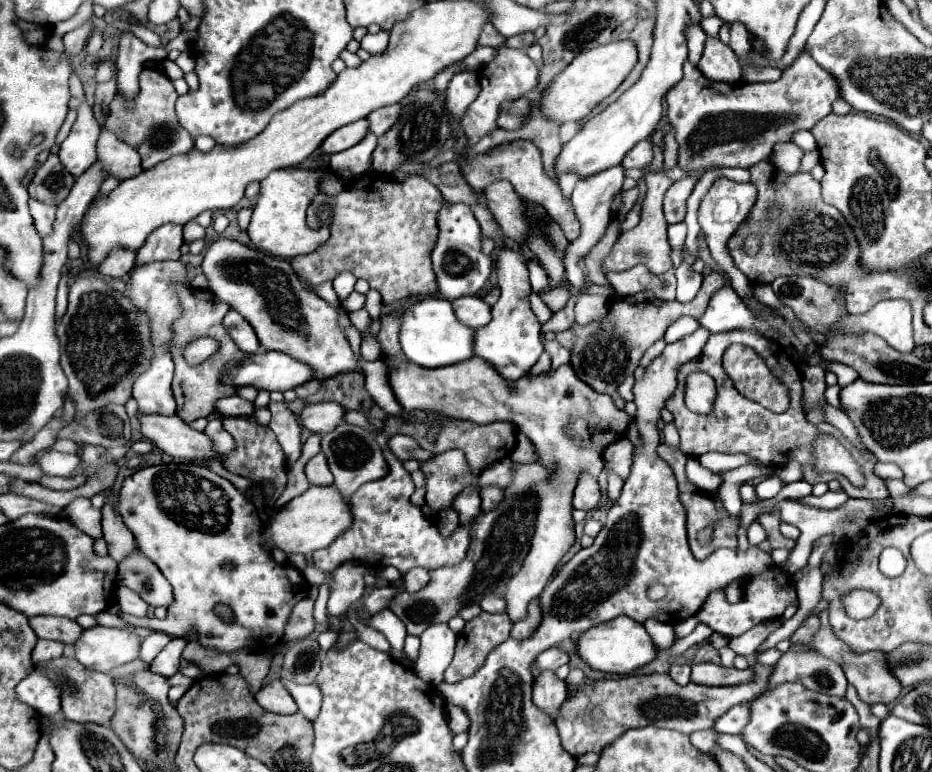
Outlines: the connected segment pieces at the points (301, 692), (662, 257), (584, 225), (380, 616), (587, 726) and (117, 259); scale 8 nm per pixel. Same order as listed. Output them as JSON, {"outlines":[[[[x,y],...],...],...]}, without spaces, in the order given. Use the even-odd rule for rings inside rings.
{"outlines":[[[[282,681],[282,683],[290,691],[294,701],[298,703],[300,713],[306,715],[310,721],[314,721],[318,711],[320,711],[320,705],[322,705],[320,687],[316,683],[310,683],[310,685],[298,685],[298,683],[292,683],[292,681]]],[[[672,127],[668,129],[668,133],[666,133],[666,137],[664,137],[664,143],[666,143],[666,149],[664,149],[664,165],[662,165],[662,171],[658,171],[658,173],[648,173],[648,175],[644,177],[644,179],[646,179],[646,185],[648,185],[648,195],[646,195],[646,199],[644,199],[644,203],[642,203],[642,219],[640,219],[640,223],[638,223],[634,229],[624,231],[624,233],[620,235],[620,239],[614,243],[612,251],[606,255],[606,259],[603,261],[602,271],[604,274],[626,271],[635,266],[635,262],[644,263],[654,275],[660,275],[660,273],[664,273],[666,269],[672,267],[672,259],[670,259],[672,249],[670,249],[668,239],[666,239],[666,227],[668,227],[668,223],[664,221],[664,215],[662,215],[662,199],[664,199],[664,193],[666,193],[668,187],[674,183],[674,181],[666,175],[666,171],[670,171],[672,167],[676,167],[676,155],[678,155],[678,143],[676,143],[676,139],[674,139]],[[638,251],[644,251],[646,255],[644,255],[644,257],[638,257],[638,255],[636,255]]],[[[622,165],[610,167],[606,171],[600,171],[598,175],[592,175],[588,179],[582,179],[576,183],[574,193],[572,193],[572,205],[574,205],[574,213],[580,221],[580,237],[574,239],[568,247],[566,247],[566,276],[570,287],[574,293],[582,290],[586,285],[586,276],[580,261],[582,257],[602,239],[608,223],[610,223],[610,203],[614,199],[614,195],[622,189],[622,181],[624,181],[624,169]],[[606,223],[606,225],[604,225]]],[[[382,609],[376,615],[372,615],[372,619],[366,625],[380,631],[388,639],[388,643],[392,645],[392,657],[396,661],[402,661],[410,667],[414,665],[402,651],[402,643],[404,643],[404,637],[406,637],[406,627],[390,609]]],[[[754,665],[754,681],[734,687],[706,687],[706,685],[678,685],[668,675],[626,675],[620,679],[598,679],[592,685],[568,685],[576,695],[568,697],[562,705],[560,717],[556,719],[556,727],[560,733],[562,747],[570,755],[584,755],[588,751],[600,753],[608,747],[616,737],[624,735],[632,727],[666,727],[680,733],[694,733],[712,729],[716,719],[722,717],[730,707],[740,705],[744,701],[754,699],[764,691],[772,667]]],[[[112,251],[108,259],[100,265],[100,275],[110,279],[122,279],[126,277],[134,267],[134,251]]]]}

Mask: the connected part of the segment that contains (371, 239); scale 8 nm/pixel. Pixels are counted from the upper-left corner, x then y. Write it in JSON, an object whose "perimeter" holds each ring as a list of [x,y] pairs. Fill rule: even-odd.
{"perimeter":[[[372,171],[372,173],[356,179],[354,185],[342,189],[336,195],[318,193],[308,207],[308,225],[318,223],[316,209],[322,203],[334,205],[334,217],[330,223],[330,231],[332,231],[330,239],[324,245],[320,245],[312,255],[300,255],[290,261],[292,269],[308,285],[314,287],[322,281],[332,281],[340,271],[350,271],[358,279],[366,279],[368,285],[382,295],[384,305],[392,305],[410,295],[436,295],[438,293],[430,253],[432,253],[436,237],[438,237],[436,213],[444,205],[444,197],[440,195],[440,191],[436,187],[432,187],[432,183],[428,183],[426,179],[416,177],[416,175],[408,177],[406,181],[396,181],[390,175]]]}

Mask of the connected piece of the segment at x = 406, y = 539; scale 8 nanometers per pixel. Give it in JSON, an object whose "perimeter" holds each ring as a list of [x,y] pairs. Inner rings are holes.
{"perimeter":[[[384,447],[382,453],[390,467],[388,475],[378,481],[364,483],[350,497],[354,525],[346,533],[342,533],[330,547],[314,551],[312,563],[322,571],[334,571],[334,567],[342,565],[344,561],[366,561],[378,565],[388,563],[402,575],[412,567],[438,569],[444,565],[460,563],[470,545],[468,527],[458,527],[450,537],[442,537],[436,529],[436,523],[432,519],[426,519],[420,507],[414,507],[410,503],[414,485],[410,473],[402,467],[402,461],[396,459],[396,455],[388,447]]]}

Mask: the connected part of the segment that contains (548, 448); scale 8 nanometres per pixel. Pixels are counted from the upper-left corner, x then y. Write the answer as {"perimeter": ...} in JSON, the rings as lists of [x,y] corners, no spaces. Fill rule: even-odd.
{"perimeter":[[[472,357],[466,359],[464,363],[454,363],[452,367],[440,367],[436,371],[432,369],[424,369],[418,367],[414,363],[400,363],[398,367],[390,367],[388,371],[388,383],[396,395],[396,401],[402,405],[402,409],[412,411],[412,409],[428,409],[428,411],[438,411],[444,413],[448,417],[458,417],[458,419],[470,419],[474,423],[492,423],[492,421],[510,421],[514,425],[518,425],[518,429],[534,443],[538,455],[540,455],[540,463],[546,467],[556,467],[554,475],[550,475],[550,479],[546,479],[544,483],[540,483],[536,487],[538,493],[538,517],[536,517],[536,529],[534,529],[534,537],[532,537],[532,547],[528,557],[524,559],[522,569],[506,583],[506,613],[510,617],[512,623],[524,619],[524,615],[528,613],[528,605],[532,599],[540,597],[540,593],[544,591],[548,579],[552,577],[552,573],[556,571],[562,555],[572,547],[574,543],[574,519],[572,519],[572,491],[576,487],[576,479],[582,471],[592,473],[594,477],[598,477],[598,473],[604,469],[602,457],[600,453],[604,451],[604,447],[608,447],[608,443],[612,443],[614,439],[620,439],[626,433],[628,423],[632,421],[624,411],[620,411],[612,399],[604,393],[594,391],[592,387],[584,385],[576,373],[572,371],[572,365],[562,365],[558,367],[554,373],[548,375],[524,375],[518,381],[506,381],[502,379],[496,369],[492,365],[488,365],[484,359],[480,357]]]}

